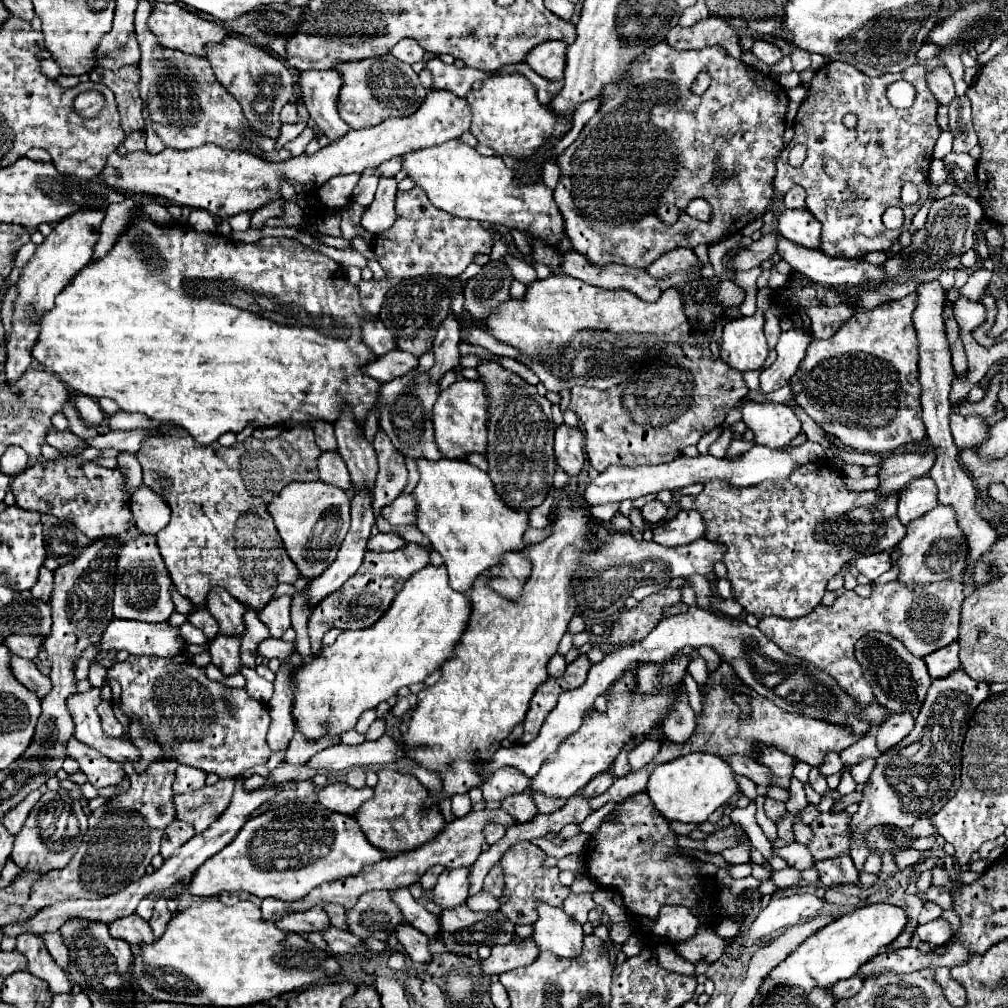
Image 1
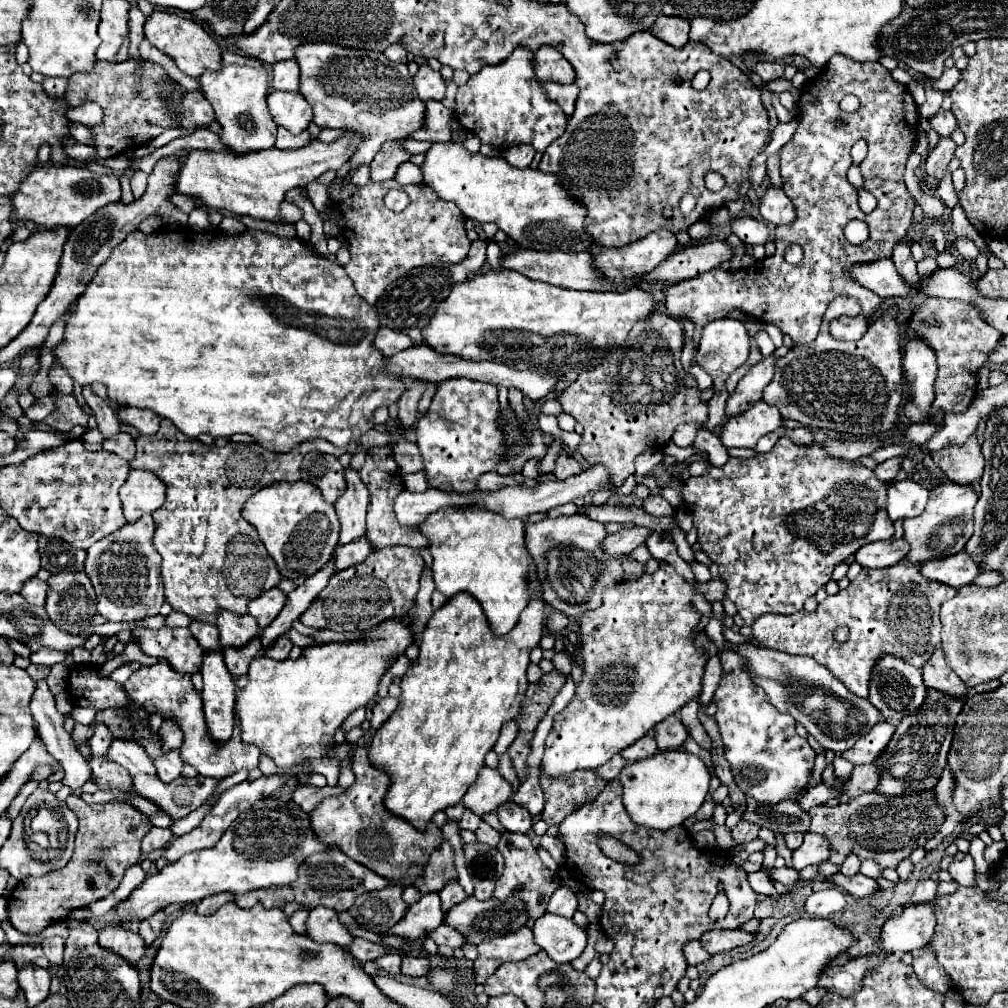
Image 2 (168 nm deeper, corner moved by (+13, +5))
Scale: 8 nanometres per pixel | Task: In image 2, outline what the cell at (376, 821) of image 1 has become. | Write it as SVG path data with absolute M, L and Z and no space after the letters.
M358 745L356 753L352 753L352 773L356 779L342 795L326 797L318 809L310 811L316 837L326 845L336 845L356 863L372 869L380 877L388 877L388 881L400 887L414 885L416 877L422 875L424 865L428 865L428 855L444 841L442 831L434 823L430 823L426 831L418 831L404 819L386 811L384 795L390 779L380 769L368 765L364 759L364 745Z

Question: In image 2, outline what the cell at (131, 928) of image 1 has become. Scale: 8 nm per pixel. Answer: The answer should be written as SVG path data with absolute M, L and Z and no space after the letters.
M110 925L106 929L100 931L100 939L98 943L112 951L114 955L122 957L124 961L130 961L132 965L144 955L144 941L138 933L124 929L120 925Z

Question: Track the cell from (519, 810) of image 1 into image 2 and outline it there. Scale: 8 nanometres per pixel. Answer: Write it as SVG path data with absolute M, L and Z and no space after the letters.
M508 801L506 805L498 809L498 819L502 827L510 833L530 833L532 831L532 815L524 807L516 805L514 801Z

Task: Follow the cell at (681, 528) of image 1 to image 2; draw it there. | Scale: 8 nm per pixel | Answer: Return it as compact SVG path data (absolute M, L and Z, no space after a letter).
M626 527L626 529L620 529L618 533L610 533L604 539L604 551L612 557L626 555L632 549L636 549L640 543L644 543L648 533L650 531L644 527Z

